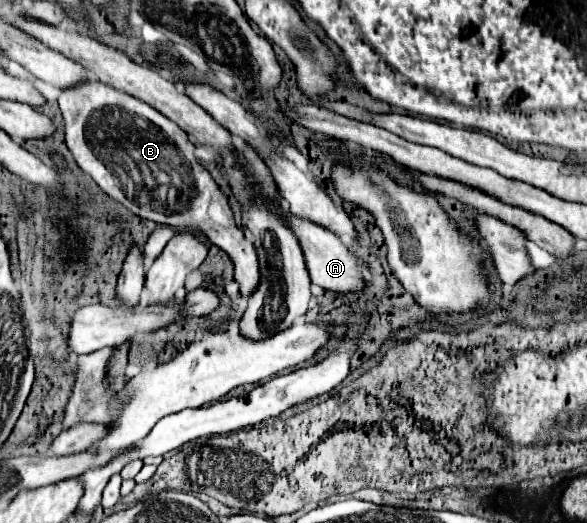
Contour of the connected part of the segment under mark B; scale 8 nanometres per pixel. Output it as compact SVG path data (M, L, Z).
M100 81L62 91L58 105L66 119L68 149L78 167L88 173L108 197L142 219L180 231L204 233L212 245L226 251L232 259L240 293L248 295L256 289L260 271L254 245L246 237L246 231L236 225L228 197L196 159L194 143L176 123L148 103L128 97Z

